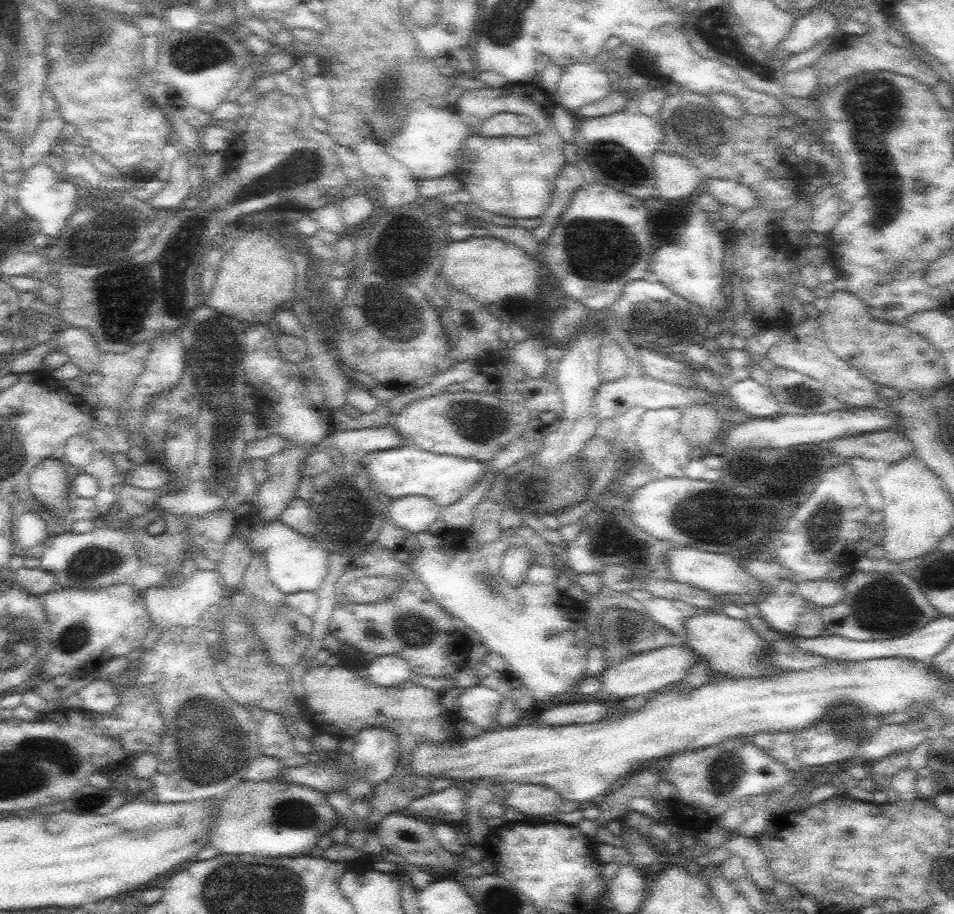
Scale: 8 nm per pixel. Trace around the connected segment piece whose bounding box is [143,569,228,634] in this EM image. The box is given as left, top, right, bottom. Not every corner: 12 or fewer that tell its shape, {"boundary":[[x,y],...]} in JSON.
{"boundary":[[218,569],[180,587],[148,587],[151,628],[196,626],[228,595]]}

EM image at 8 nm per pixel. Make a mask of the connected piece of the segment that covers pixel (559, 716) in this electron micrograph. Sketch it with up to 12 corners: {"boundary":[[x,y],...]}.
{"boundary":[[596,700],[558,704],[535,724],[564,726],[590,724],[610,714]]}

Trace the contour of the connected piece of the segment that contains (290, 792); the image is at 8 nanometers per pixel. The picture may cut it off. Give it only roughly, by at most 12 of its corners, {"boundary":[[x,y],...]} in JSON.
{"boundary":[[243,779],[217,802],[222,854],[310,855],[337,812],[322,792]]}

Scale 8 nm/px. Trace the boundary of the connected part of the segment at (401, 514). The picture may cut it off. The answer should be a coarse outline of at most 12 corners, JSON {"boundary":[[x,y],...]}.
{"boundary":[[431,498],[392,500],[389,518],[408,532],[424,534],[440,518]]}

